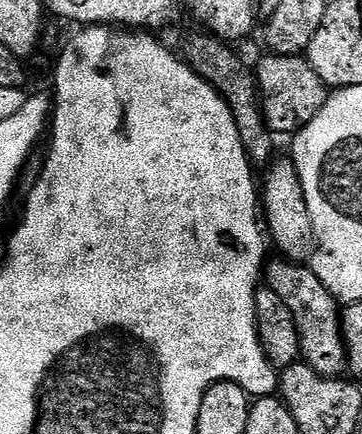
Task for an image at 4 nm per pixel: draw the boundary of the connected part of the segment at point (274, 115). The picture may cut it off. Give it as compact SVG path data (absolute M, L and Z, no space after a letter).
M266 54L261 64L256 64L257 91L261 95L261 108L265 114L265 124L278 136L289 135L301 130L312 121L315 113L323 109L327 98L324 81L311 69L308 58L301 55Z

